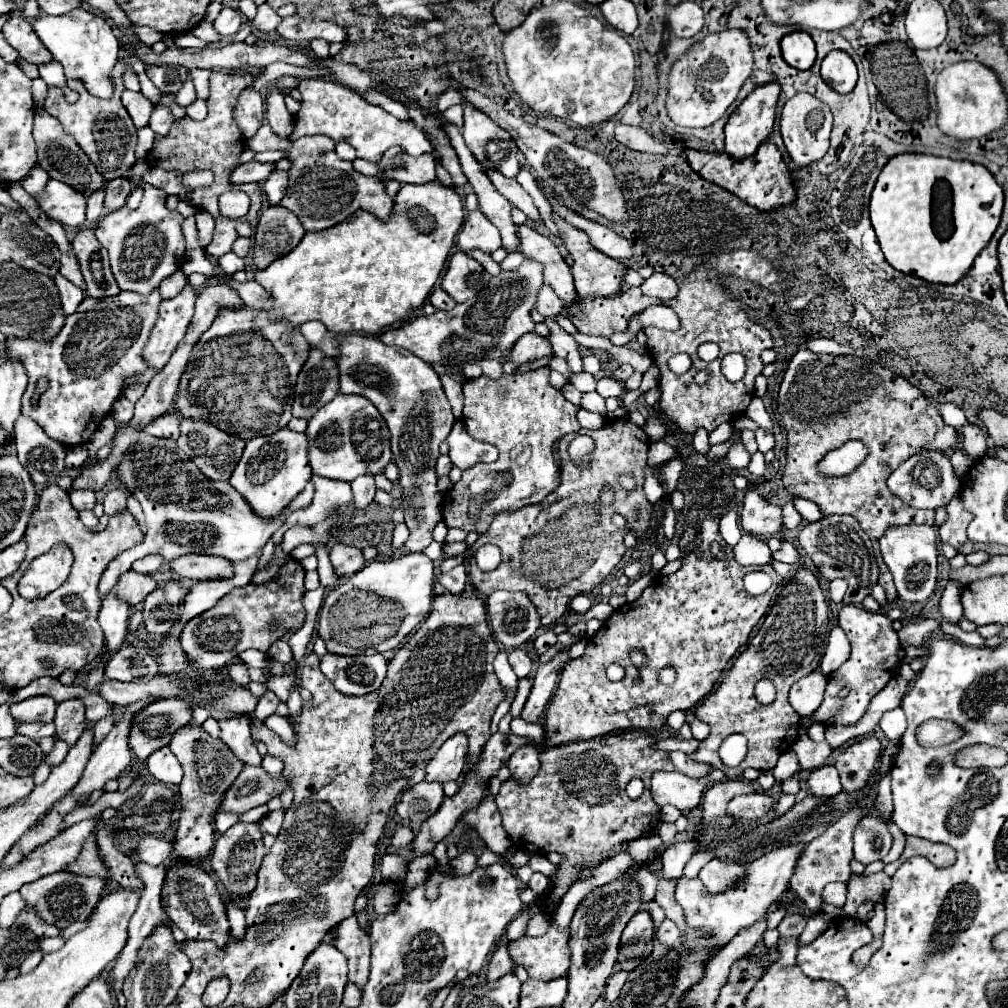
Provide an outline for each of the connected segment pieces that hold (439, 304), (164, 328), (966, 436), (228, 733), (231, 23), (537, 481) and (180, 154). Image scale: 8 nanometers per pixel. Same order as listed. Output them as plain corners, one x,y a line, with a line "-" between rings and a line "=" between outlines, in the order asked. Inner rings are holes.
440,287
432,291
430,303
432,303
436,309
454,309
454,307
456,307
456,301
454,301
444,289
440,289
=
186,285
178,297
160,303
156,325
150,331
150,339
142,351
142,359
148,363
148,367
160,371
168,363
178,341
184,337
190,325
190,317
194,315
194,301
196,291
192,285
=
968,423
968,425
964,425
960,429
960,433
962,433
962,451
964,451
964,455
972,463
976,463
978,459
982,459
986,455
988,447
986,447
986,437
980,431
980,427
=
246,715
232,717
232,719
222,719
220,721
220,739
238,755
240,761
246,765
260,765
262,755
258,753
256,745
252,743
250,737
250,719
=
228,5
222,7
218,19
214,21
214,27
216,27
218,33
224,35
224,37
238,33
240,25
242,25
242,15
240,15
240,11
236,11
236,9
228,7
=
540,367
530,373
514,373
502,375
500,379
478,377
465,380
463,385
464,407
462,418
466,419
466,431
472,439
492,443
500,451
500,459
496,463
478,463
472,469
464,471
462,479
444,495
444,523
448,529
458,527
464,531
486,533
492,519
502,511
516,511
532,503
540,503
546,495
550,495
560,485
560,465
554,457
554,445
560,437
578,431
580,423
576,413
578,405
564,399
560,389
550,385
550,369
-
498,389
508,389
506,395
500,395
=
213,71
209,78
210,94
207,99
208,117
204,121
192,121
188,116
180,122
174,123
168,135
164,137
156,137
154,139
154,147
148,153
146,161
150,163
150,167
160,167
166,171
180,171
180,173
188,173
188,171
204,171
204,169
212,169
214,171
214,183
206,185
206,187
196,187
192,189
192,203
194,207
208,211
214,221
216,221
216,229
214,229
214,239
212,243
206,247
206,253
212,257
222,257
224,253
232,251
232,243
238,239
236,235
236,225
238,219
228,219
222,217
218,211
218,195
232,189
232,181
230,181
230,173
234,167
238,167
238,157
244,151
244,137
238,129
238,125
232,119
232,109
236,105
236,99
240,95
240,91
244,87
248,87
252,83
252,75
248,73
228,73
228,71

